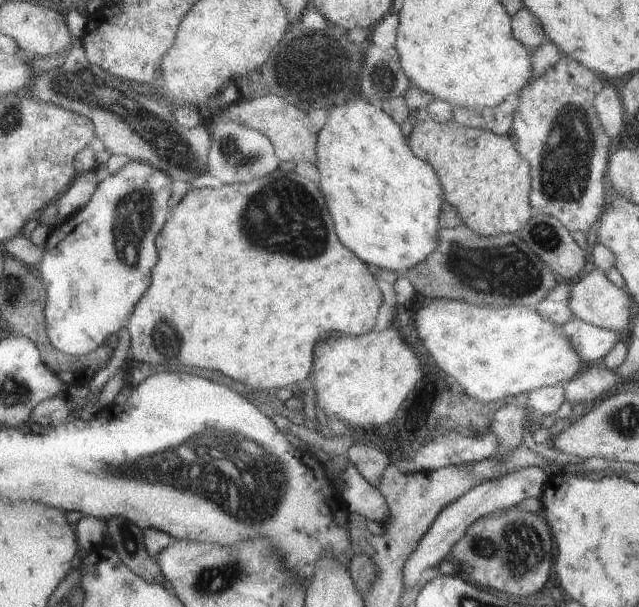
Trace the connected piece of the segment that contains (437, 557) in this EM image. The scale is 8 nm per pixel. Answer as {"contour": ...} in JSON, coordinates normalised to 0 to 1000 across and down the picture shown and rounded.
{"contour":[[[836,768],[814,771],[779,787],[751,794],[748,799],[737,802],[721,820],[717,820],[717,825],[696,835],[685,855],[681,855],[679,865],[670,873],[651,908],[645,911],[642,921],[635,926],[632,936],[635,969],[651,964],[667,937],[682,934],[685,928],[692,928],[698,918],[706,914],[707,903],[723,886],[728,886],[732,863],[757,848],[764,848],[764,845],[773,848],[773,845],[786,843],[795,837],[804,837],[817,822],[845,817],[850,796],[856,787],[848,771]]]}

